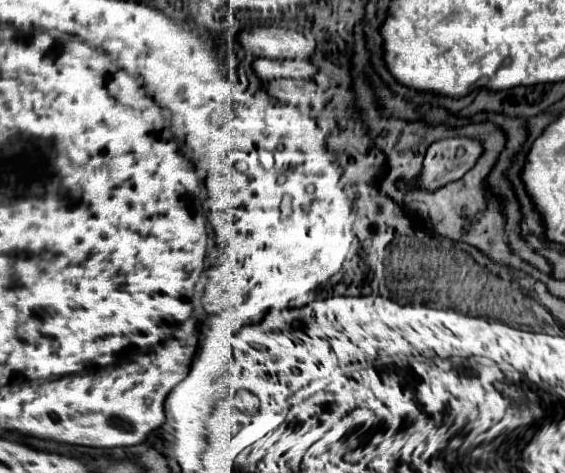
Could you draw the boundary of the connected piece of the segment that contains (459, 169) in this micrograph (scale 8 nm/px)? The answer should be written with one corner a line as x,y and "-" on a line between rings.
450,137
436,141
428,147
424,169
420,175
420,185
434,191
450,181
460,179
470,171
476,159
484,153
480,139
470,137

